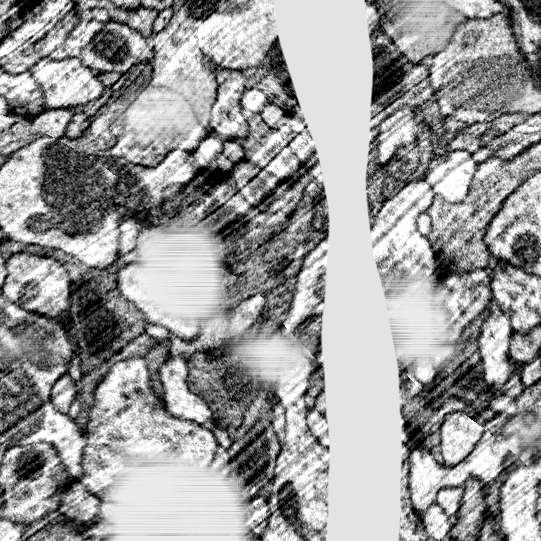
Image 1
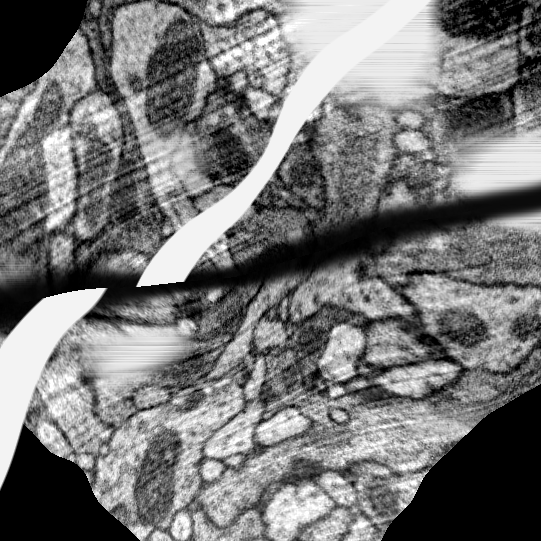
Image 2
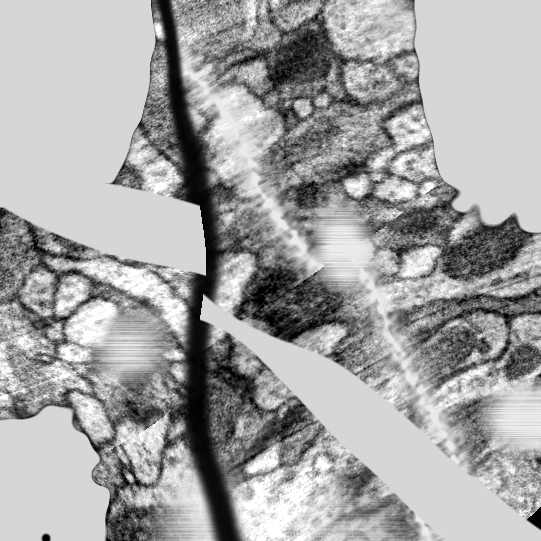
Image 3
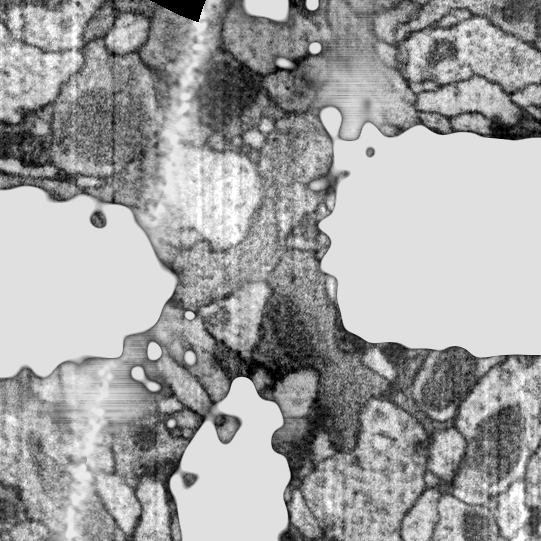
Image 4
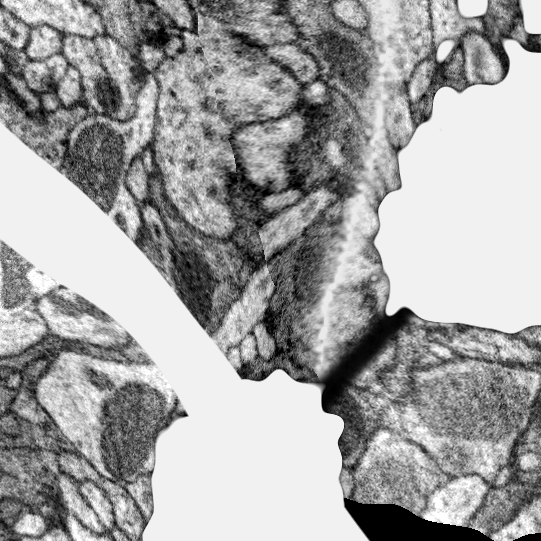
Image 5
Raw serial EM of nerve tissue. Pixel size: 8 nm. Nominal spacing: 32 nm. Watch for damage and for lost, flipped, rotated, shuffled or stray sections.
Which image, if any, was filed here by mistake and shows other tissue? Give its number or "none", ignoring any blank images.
none

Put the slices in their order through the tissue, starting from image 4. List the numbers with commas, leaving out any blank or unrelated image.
4, 3, 2, 5, 1

